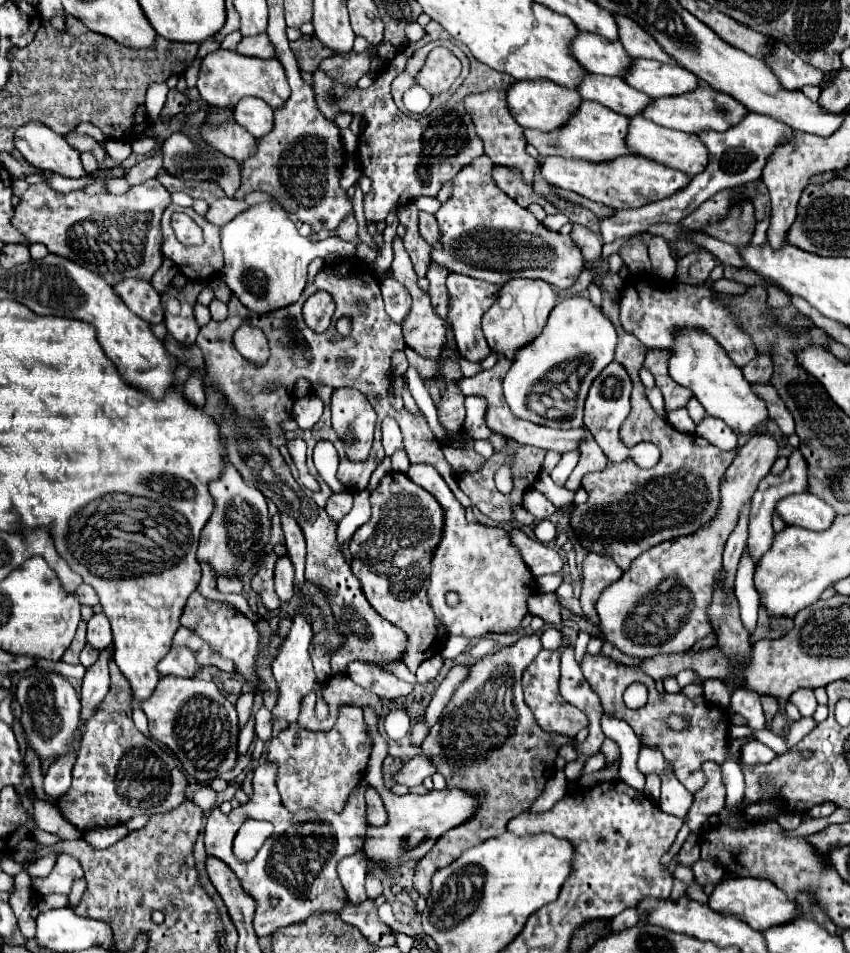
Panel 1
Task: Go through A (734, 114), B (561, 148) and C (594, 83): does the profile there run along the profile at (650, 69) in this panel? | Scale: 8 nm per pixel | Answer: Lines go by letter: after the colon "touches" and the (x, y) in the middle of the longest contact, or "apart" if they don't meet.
A: touches (680, 95)
B: apart
C: touches (637, 89)

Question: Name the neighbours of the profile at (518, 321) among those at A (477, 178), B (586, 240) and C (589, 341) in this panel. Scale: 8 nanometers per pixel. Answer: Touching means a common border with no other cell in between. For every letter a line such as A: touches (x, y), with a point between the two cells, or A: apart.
A: touches (532, 279)
B: apart
C: touches (539, 334)

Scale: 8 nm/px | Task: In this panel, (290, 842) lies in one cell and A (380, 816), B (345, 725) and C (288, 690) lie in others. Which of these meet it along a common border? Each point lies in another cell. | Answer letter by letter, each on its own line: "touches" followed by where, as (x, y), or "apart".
A: touches (365, 805)
B: touches (306, 808)
C: apart

